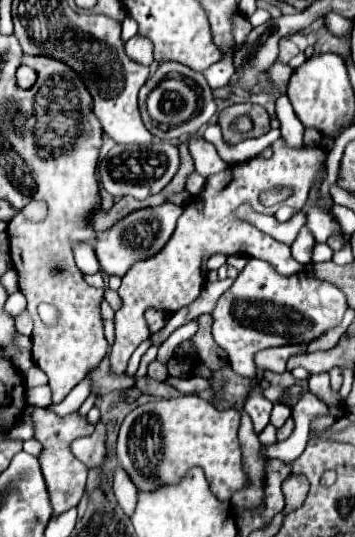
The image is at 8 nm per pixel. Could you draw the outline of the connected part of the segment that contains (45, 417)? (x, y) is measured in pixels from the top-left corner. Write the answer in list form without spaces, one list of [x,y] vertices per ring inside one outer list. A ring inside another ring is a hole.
[[[35,408],[33,412],[25,410],[25,414],[31,414],[31,418],[35,422],[35,438],[43,444],[43,454],[39,456],[39,462],[41,462],[41,472],[43,472],[43,478],[47,484],[49,500],[53,506],[53,518],[55,518],[55,516],[63,514],[67,508],[73,508],[77,504],[77,500],[81,500],[81,496],[83,496],[85,480],[87,480],[87,466],[73,456],[71,442],[75,438],[91,434],[93,426],[87,424],[87,420],[77,414],[59,418],[57,414],[49,412],[45,408]]]

